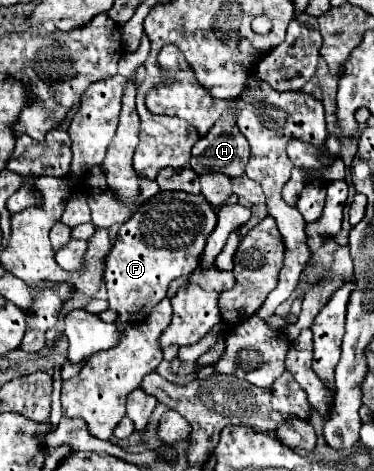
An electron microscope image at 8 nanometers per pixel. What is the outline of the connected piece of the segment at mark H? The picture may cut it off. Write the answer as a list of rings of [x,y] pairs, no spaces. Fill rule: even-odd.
[[[226,112],[210,132],[192,148],[190,168],[196,174],[222,172],[230,178],[244,174],[250,158],[250,146],[236,126],[234,112]]]

